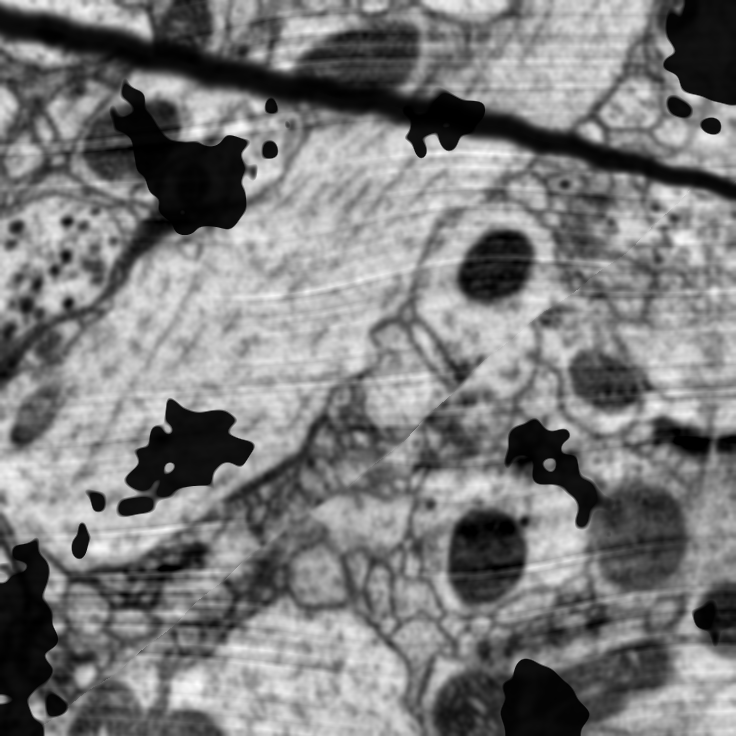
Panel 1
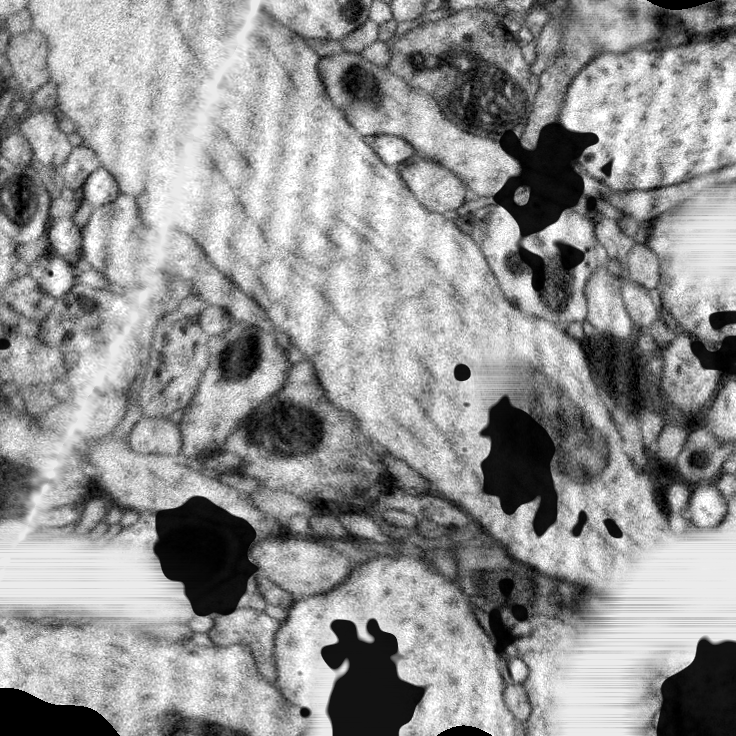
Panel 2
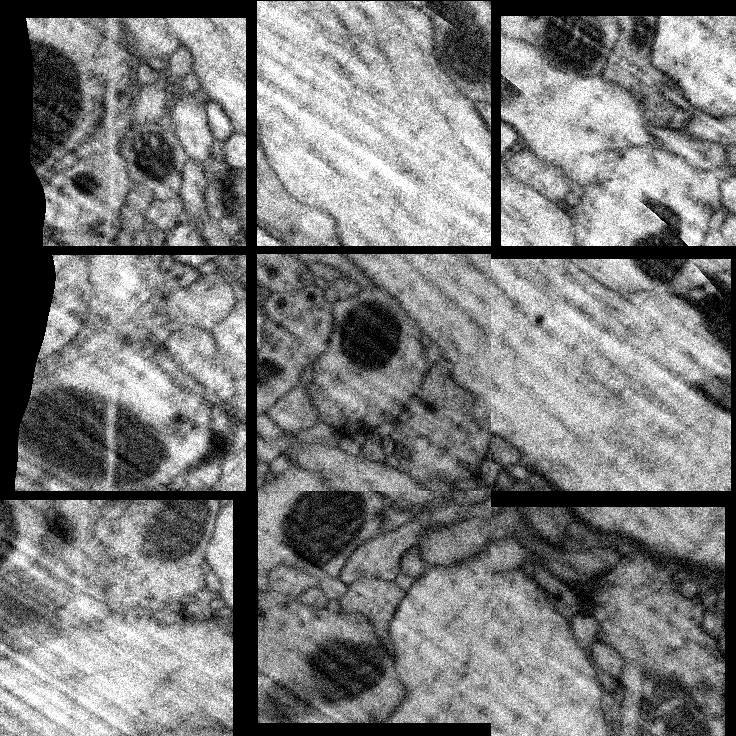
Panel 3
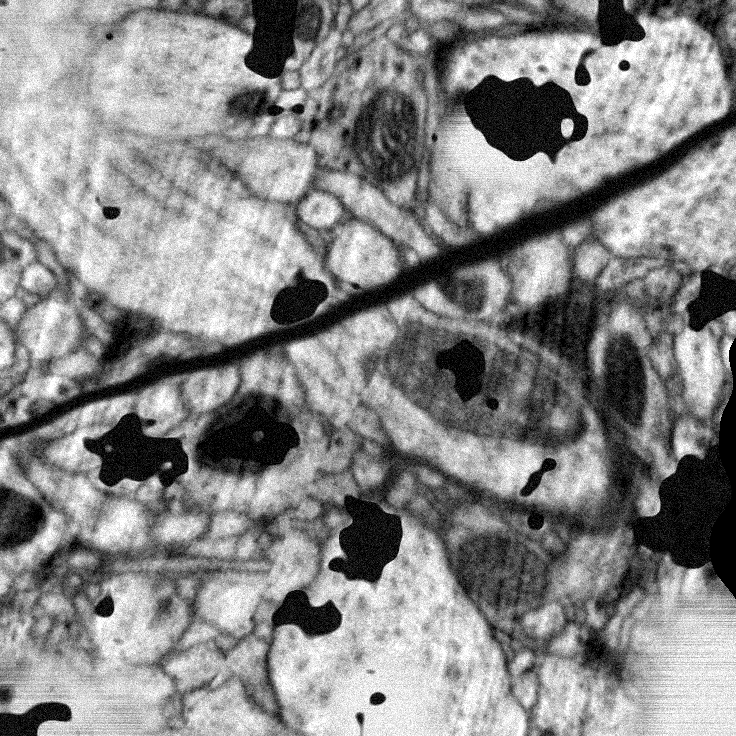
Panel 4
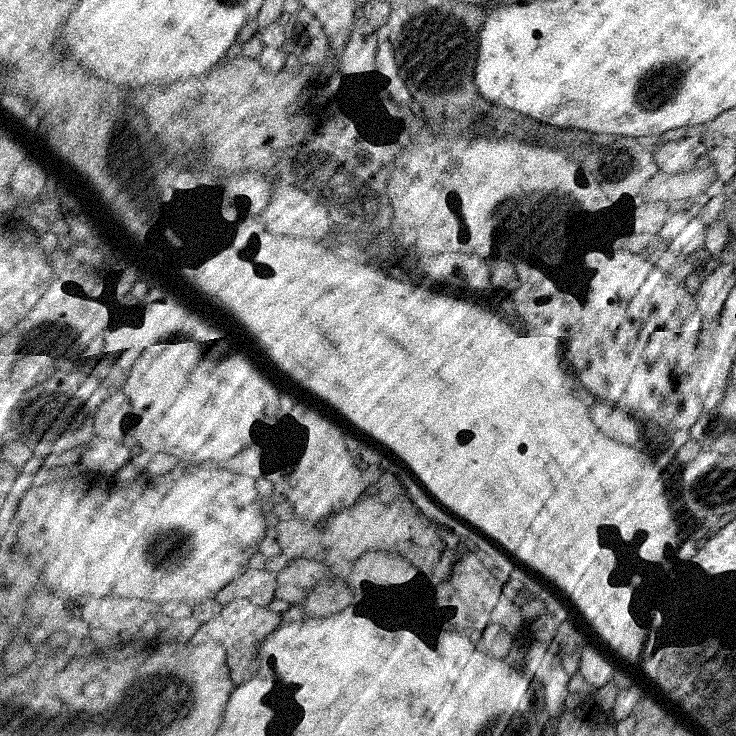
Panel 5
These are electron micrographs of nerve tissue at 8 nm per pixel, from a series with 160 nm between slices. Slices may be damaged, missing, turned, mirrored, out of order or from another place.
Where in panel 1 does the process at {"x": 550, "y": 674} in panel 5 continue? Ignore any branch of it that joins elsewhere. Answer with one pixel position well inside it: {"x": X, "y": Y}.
{"x": 126, "y": 624}

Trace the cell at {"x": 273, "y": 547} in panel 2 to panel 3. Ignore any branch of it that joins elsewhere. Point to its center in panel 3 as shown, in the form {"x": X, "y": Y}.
{"x": 453, "y": 543}

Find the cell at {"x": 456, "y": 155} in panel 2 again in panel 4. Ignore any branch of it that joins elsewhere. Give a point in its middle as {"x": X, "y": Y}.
{"x": 283, "y": 171}

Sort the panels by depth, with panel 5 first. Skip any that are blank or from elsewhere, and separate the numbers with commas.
5, 1, 3, 2, 4

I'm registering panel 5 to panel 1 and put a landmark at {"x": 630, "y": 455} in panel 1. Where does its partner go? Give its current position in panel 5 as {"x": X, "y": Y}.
{"x": 34, "y": 478}

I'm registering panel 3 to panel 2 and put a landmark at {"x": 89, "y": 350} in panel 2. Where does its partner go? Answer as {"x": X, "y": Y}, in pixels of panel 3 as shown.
{"x": 241, "y": 292}

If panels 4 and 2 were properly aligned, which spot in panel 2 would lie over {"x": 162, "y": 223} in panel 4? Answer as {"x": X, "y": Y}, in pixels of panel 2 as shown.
{"x": 246, "y": 125}

